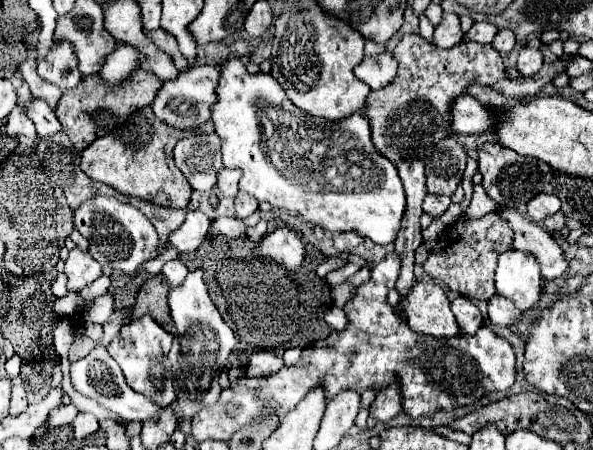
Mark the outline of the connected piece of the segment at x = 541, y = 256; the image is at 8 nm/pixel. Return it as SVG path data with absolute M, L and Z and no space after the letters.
M498 208L496 212L510 222L514 230L514 248L536 256L542 266L542 276L546 280L554 280L568 274L570 262L566 260L564 250L556 244L556 240L552 240L548 230L538 228L514 208Z

